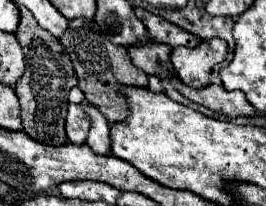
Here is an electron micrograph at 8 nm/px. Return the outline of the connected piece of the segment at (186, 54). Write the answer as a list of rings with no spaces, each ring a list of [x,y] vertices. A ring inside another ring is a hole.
[[[212,37],[208,41],[200,41],[196,49],[172,49],[170,63],[172,69],[178,73],[178,77],[192,87],[204,87],[208,85],[208,75],[212,67],[226,59],[228,45],[224,39]]]

